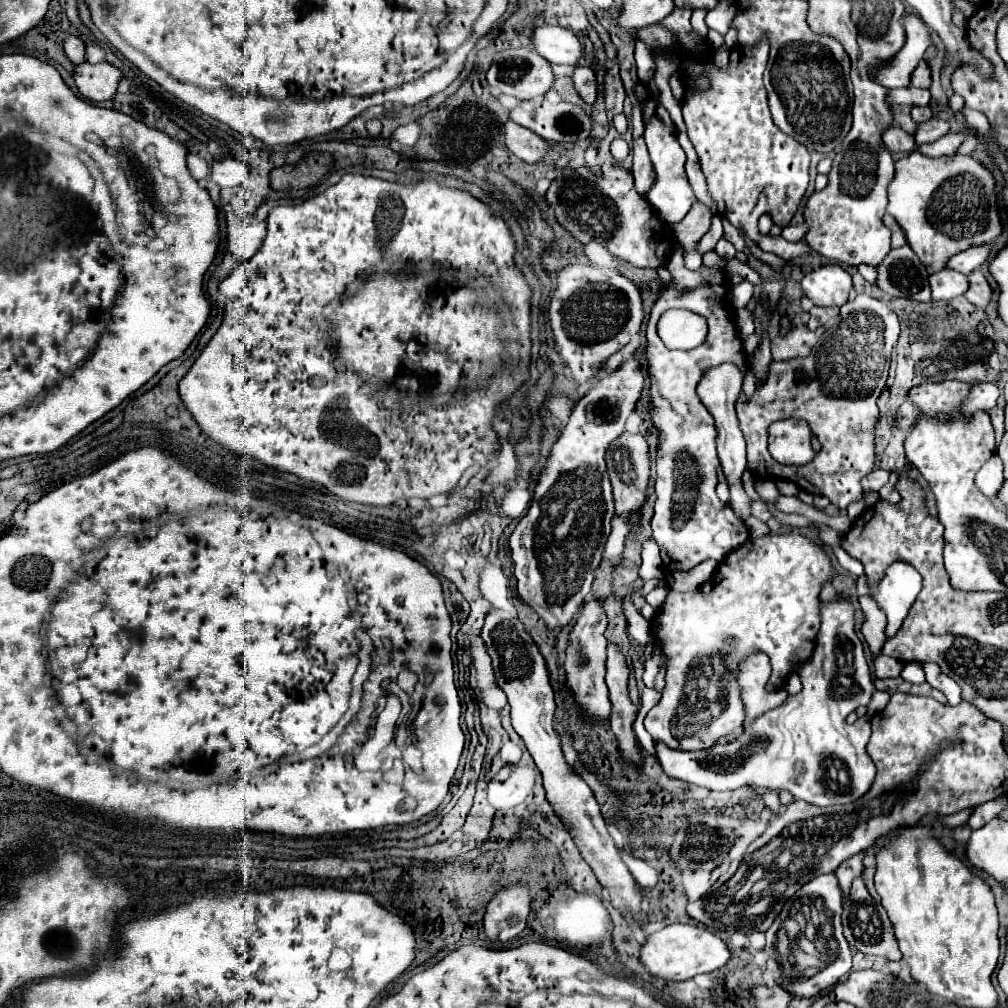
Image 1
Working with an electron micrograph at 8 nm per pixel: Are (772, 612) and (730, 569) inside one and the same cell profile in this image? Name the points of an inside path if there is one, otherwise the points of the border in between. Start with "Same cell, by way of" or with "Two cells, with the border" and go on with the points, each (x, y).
Same cell, by way of (744, 600)

